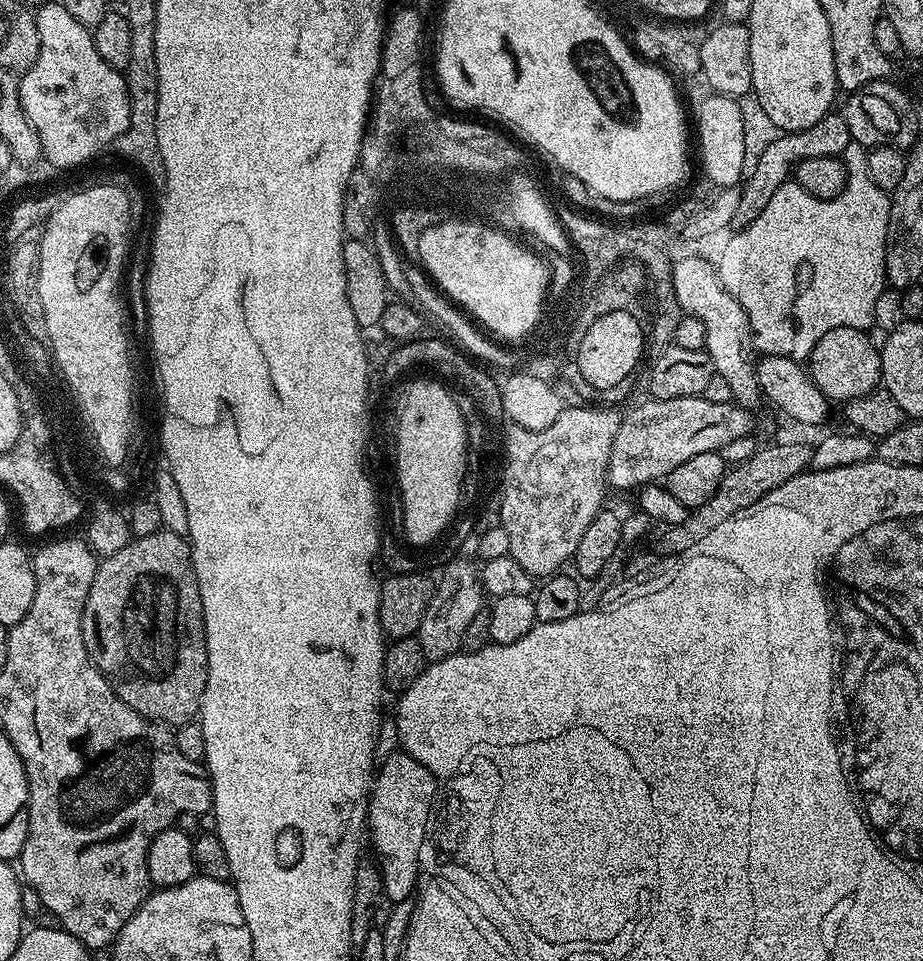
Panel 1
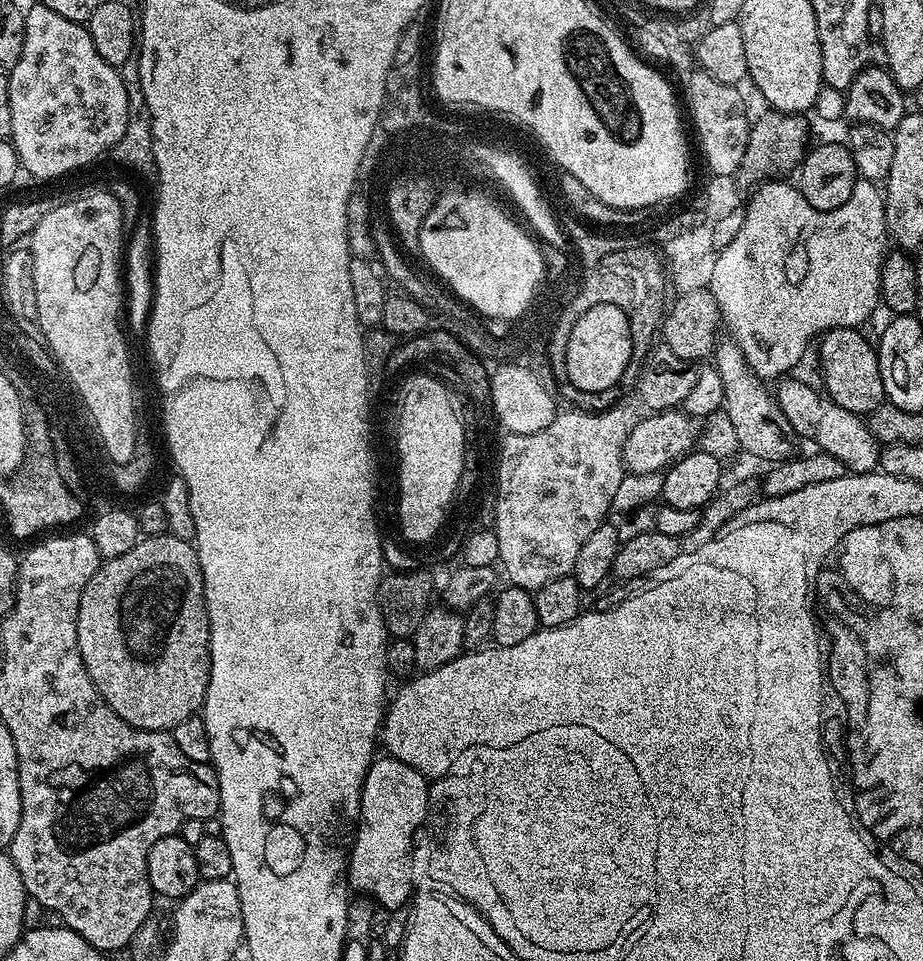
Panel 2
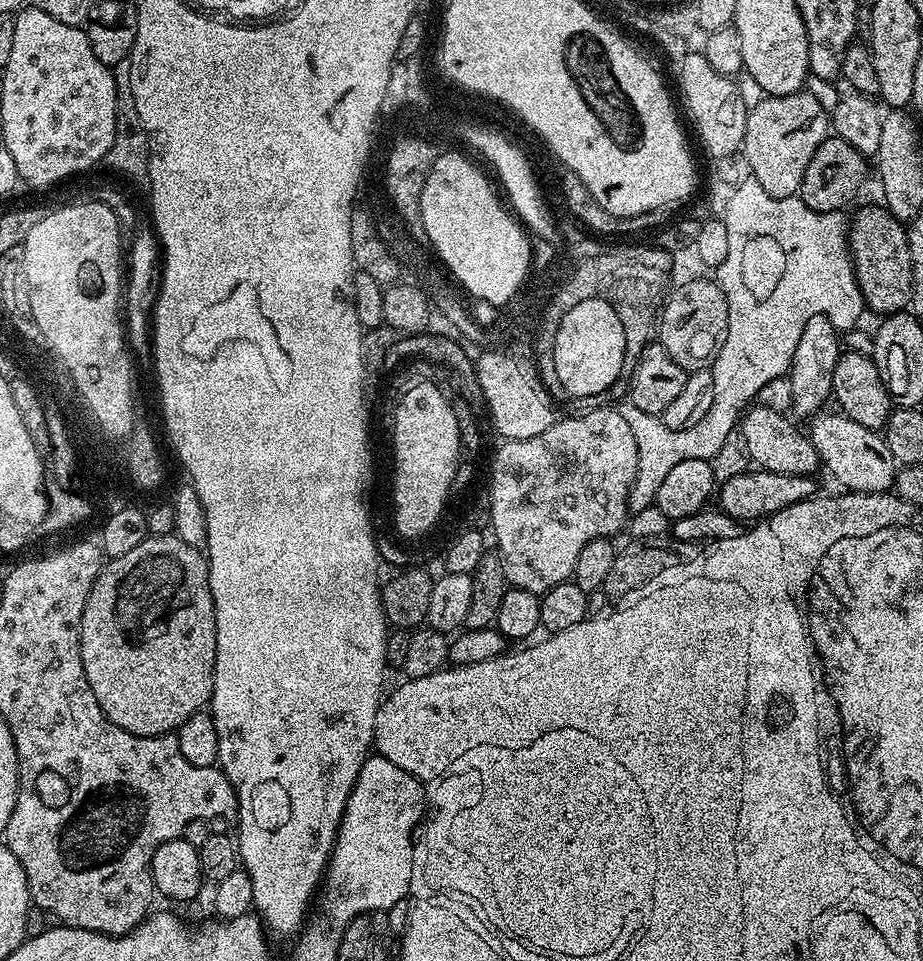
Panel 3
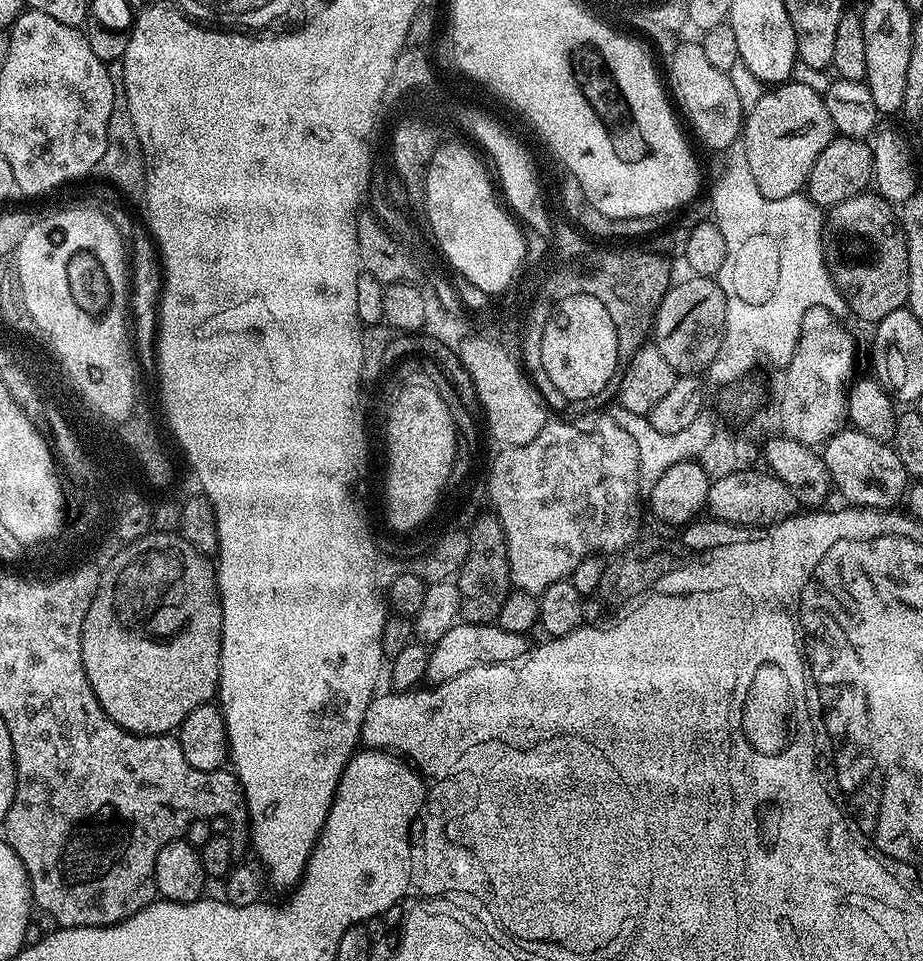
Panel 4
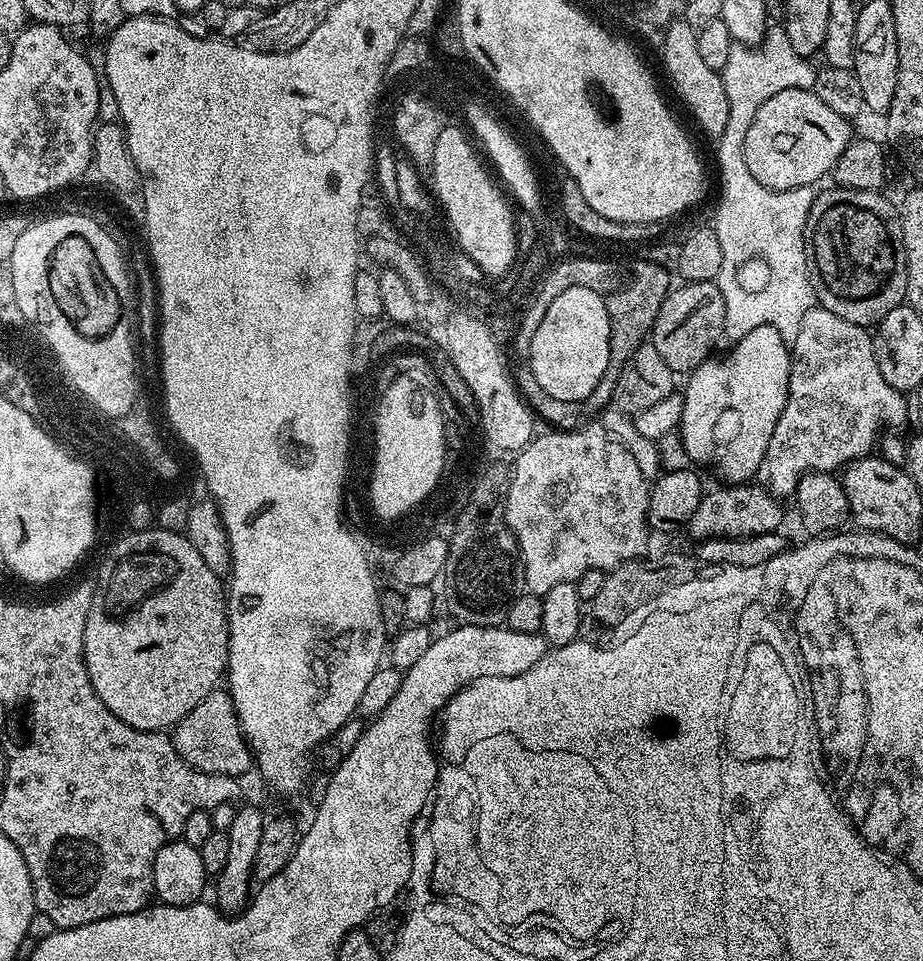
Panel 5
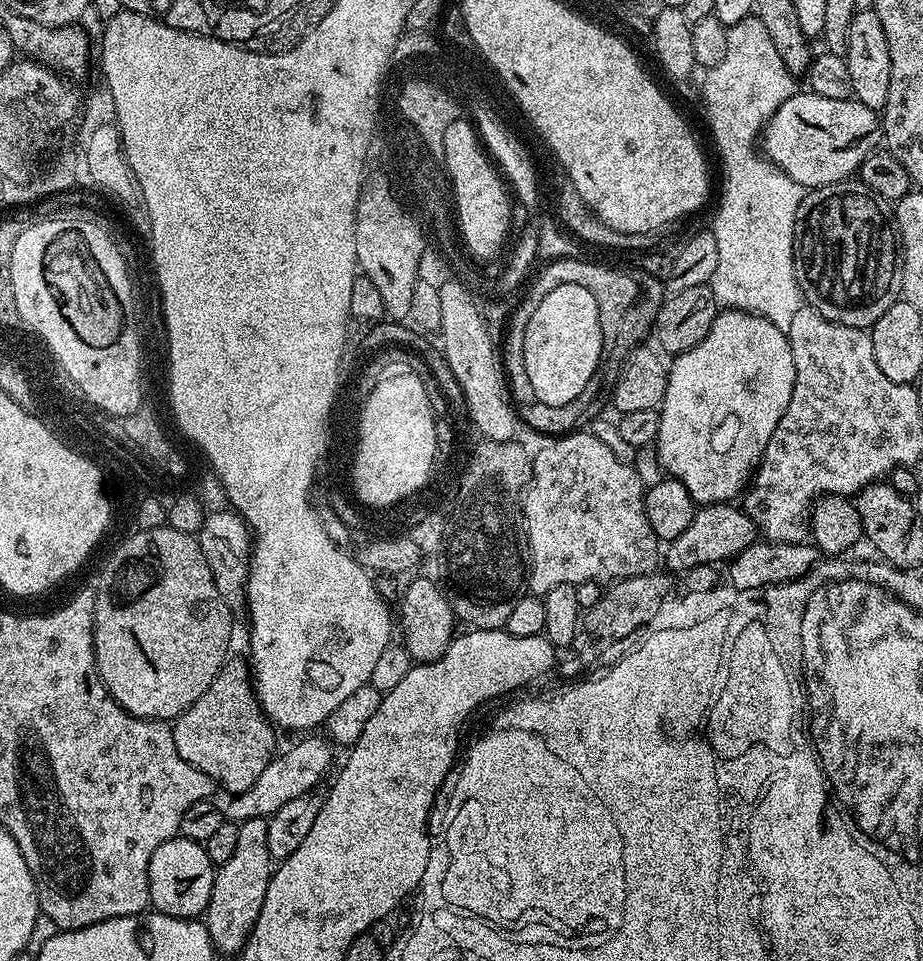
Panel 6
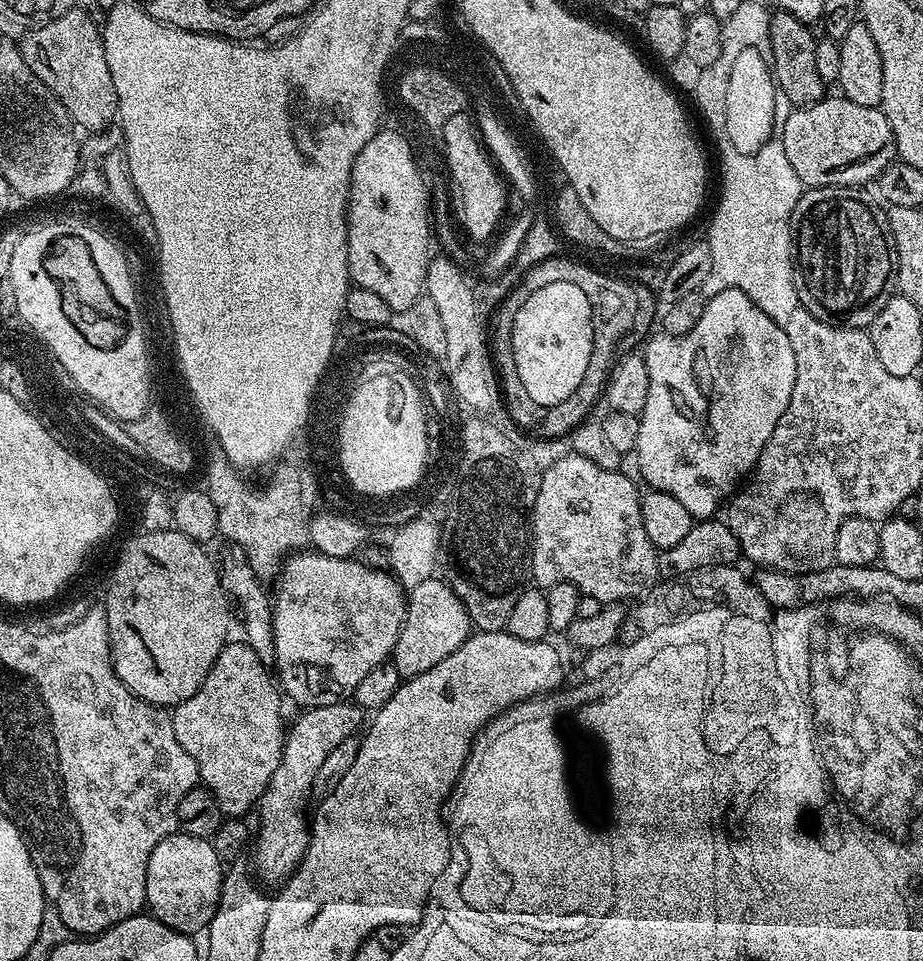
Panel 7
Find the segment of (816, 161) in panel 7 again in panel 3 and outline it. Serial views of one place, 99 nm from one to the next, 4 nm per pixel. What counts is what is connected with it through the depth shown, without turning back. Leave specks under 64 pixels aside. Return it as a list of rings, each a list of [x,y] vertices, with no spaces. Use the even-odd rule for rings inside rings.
[[[808,90],[790,95],[767,95],[748,112],[742,157],[752,170],[753,181],[771,197],[786,198],[799,193],[806,166],[829,135],[829,113],[815,96]]]

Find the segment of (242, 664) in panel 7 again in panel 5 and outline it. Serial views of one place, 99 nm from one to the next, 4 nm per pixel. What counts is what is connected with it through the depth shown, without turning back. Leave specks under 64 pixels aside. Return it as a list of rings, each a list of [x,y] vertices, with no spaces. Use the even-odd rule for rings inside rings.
[[[217,690],[206,694],[206,698],[202,698],[202,702],[198,702],[190,714],[186,714],[186,718],[176,723],[170,735],[183,760],[203,772],[240,778],[248,767],[253,767],[254,753],[240,729],[234,702],[227,691]]]

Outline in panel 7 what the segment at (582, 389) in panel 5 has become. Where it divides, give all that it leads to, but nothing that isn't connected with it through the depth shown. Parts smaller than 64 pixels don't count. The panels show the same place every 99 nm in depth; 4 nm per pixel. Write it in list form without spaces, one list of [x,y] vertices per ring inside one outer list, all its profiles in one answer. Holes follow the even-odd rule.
[[[556,281],[541,284],[520,304],[518,318],[512,320],[512,361],[518,366],[518,378],[522,378],[522,386],[545,410],[556,407],[558,402],[566,402],[570,394],[574,394],[578,382],[586,374],[586,365],[590,362],[590,350],[594,346],[594,326],[592,311],[586,294],[582,289],[571,285],[569,281]]]

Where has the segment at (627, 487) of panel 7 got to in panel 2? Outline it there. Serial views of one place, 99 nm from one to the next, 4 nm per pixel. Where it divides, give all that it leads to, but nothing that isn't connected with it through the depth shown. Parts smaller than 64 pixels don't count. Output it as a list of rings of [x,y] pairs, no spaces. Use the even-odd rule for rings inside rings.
[[[620,408],[605,412],[561,411],[538,434],[518,434],[504,447],[500,471],[499,519],[494,523],[498,534],[498,564],[508,575],[507,583],[518,588],[535,590],[554,582],[554,578],[571,576],[574,562],[586,538],[609,519],[612,499],[618,491],[618,482],[626,474],[624,443],[628,437],[630,419]]]

